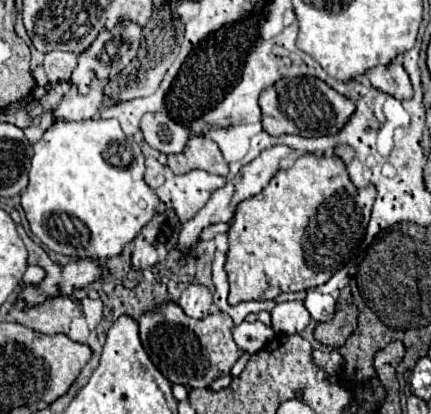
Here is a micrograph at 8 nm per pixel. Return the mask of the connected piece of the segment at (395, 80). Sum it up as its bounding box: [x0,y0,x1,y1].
[365,63,413,99]

